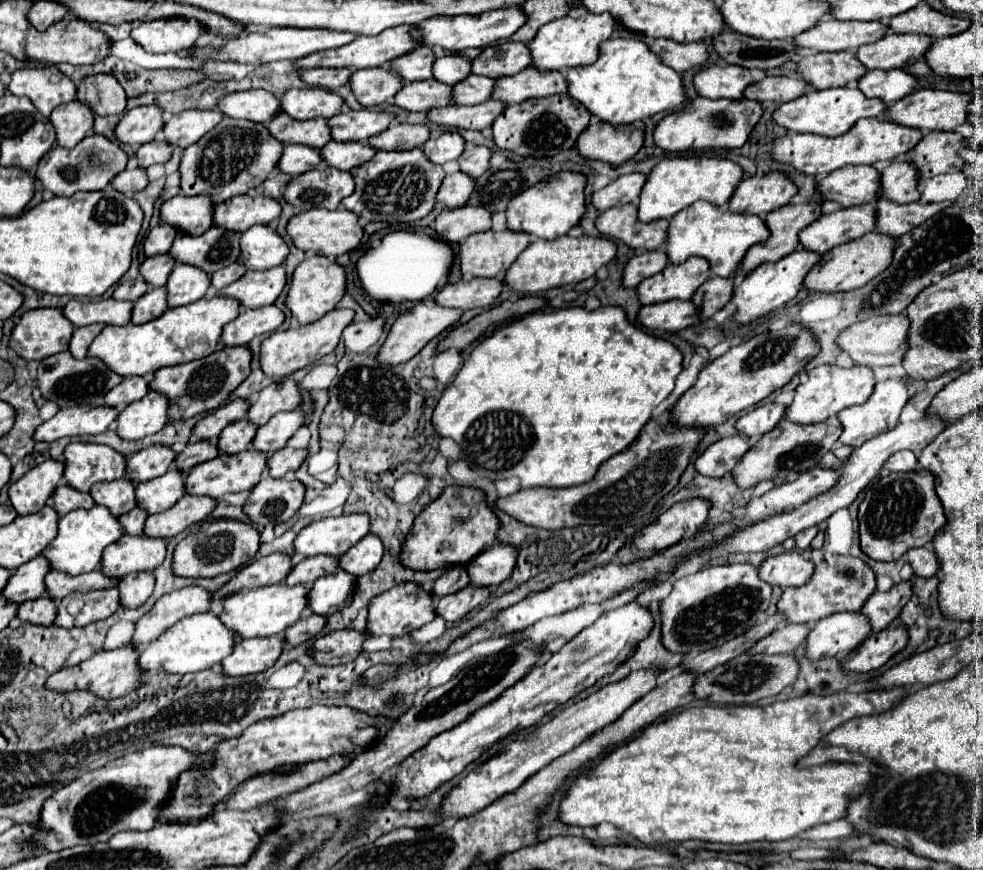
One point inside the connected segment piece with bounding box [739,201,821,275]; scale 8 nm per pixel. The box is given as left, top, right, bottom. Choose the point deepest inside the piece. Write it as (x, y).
(785, 223)

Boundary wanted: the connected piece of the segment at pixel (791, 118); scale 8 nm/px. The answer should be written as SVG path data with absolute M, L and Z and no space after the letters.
M837 87L837 89L811 89L805 95L781 103L773 111L773 121L787 131L793 133L813 133L813 135L823 135L823 137L839 137L845 131L849 131L855 121L863 117L879 117L887 111L887 105L883 105L879 99L867 99L857 87Z

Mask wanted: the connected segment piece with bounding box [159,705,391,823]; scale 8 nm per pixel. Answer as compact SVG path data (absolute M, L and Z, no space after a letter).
M313 705L309 709L293 709L285 715L263 719L261 723L253 723L245 729L241 737L225 739L219 743L215 751L215 763L211 769L201 771L185 771L177 787L173 791L171 801L163 807L159 821L191 821L199 819L207 813L211 813L213 805L221 799L225 799L227 793L231 793L239 783L245 779L275 771L277 767L291 767L291 765L303 765L309 761L327 759L331 755L359 755L367 749L371 749L381 735L387 735L391 719L385 715L369 715L363 711L357 711L353 707L325 707L325 705Z

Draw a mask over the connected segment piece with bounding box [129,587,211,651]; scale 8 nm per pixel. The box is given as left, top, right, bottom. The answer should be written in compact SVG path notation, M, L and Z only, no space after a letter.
M183 587L179 591L163 595L149 613L135 621L135 633L129 645L135 651L143 651L151 639L155 639L161 631L171 627L173 623L185 619L187 615L203 613L211 605L211 593L201 587Z

